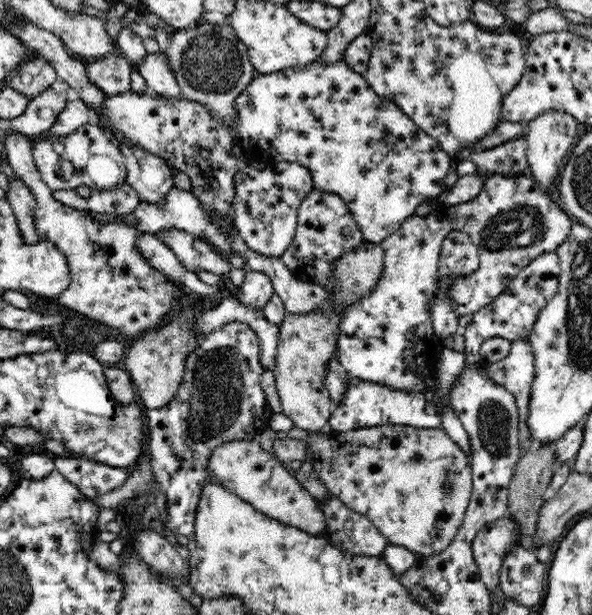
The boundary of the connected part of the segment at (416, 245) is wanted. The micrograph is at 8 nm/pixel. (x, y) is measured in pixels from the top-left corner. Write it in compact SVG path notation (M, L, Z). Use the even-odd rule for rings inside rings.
M486 175L486 185L482 193L462 205L454 205L448 211L442 211L436 207L434 213L426 217L418 217L416 213L408 217L402 227L386 237L380 245L386 253L384 257L384 269L382 279L378 281L376 289L360 297L354 305L348 305L340 311L338 321L338 347L334 349L334 357L330 359L330 365L326 365L326 389L332 395L334 405L342 401L342 393L348 389L350 381L372 381L372 385L390 385L392 389L402 389L406 393L414 391L426 391L422 381L418 379L416 371L420 367L432 371L438 367L438 345L440 341L434 335L434 325L430 317L430 305L438 291L438 259L444 245L444 239L452 231L468 233L474 241L474 245L480 251L480 271L472 277L460 277L450 283L450 301L458 315L470 315L478 313L486 305L490 305L496 297L500 297L506 287L518 277L522 269L526 269L534 259L538 259L544 253L554 253L566 237L570 237L570 215L560 209L556 203L550 201L548 193L528 175Z

